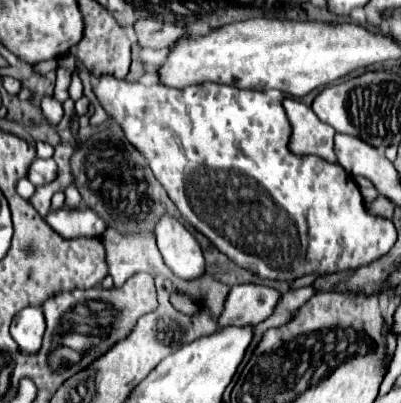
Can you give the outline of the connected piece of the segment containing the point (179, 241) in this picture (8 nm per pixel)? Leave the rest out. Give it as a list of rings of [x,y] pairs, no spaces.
[[[163,216],[157,224],[155,238],[165,264],[169,266],[169,270],[173,270],[177,278],[197,280],[205,274],[201,246],[175,218]]]

